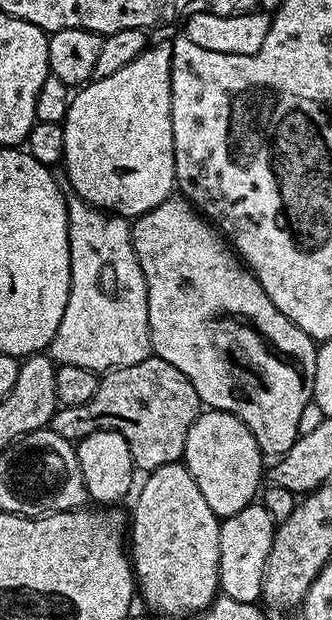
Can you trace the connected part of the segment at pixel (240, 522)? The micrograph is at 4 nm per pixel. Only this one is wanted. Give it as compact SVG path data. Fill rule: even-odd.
M256 501L245 505L241 513L222 520L219 524L219 589L224 595L241 602L258 604L261 599L261 581L265 577L265 560L269 558L269 549L277 521L262 505Z

